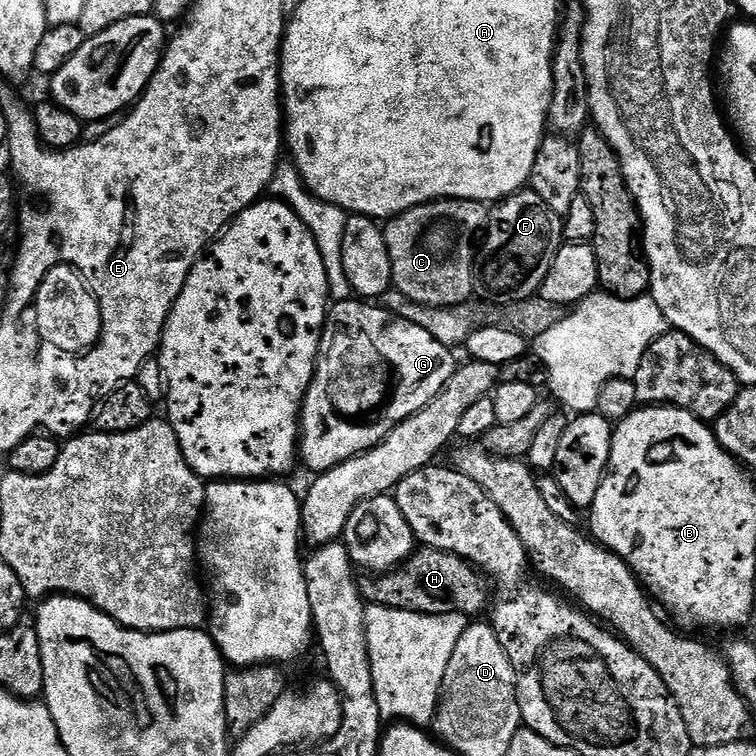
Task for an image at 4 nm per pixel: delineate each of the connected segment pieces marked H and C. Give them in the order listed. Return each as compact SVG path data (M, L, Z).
M427 546L417 547L403 566L387 574L365 575L359 585L360 595L368 604L394 610L410 610L431 616L462 614L476 618L479 612L487 613L490 608L489 581L477 569L453 552Z
M434 200L431 204L420 204L416 208L406 210L400 216L391 217L383 225L384 237L386 238L386 250L390 250L390 266L392 267L392 282L395 291L400 292L406 298L410 298L419 304L425 304L431 308L457 308L459 304L469 303L474 296L474 273L476 270L476 252L474 244L472 248L472 228L483 229L488 223L490 211L487 203L478 200Z

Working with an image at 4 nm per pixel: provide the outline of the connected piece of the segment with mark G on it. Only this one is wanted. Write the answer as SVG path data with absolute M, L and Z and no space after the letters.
M360 298L342 300L338 302L338 310L342 310L342 314L338 310L330 310L330 315L340 326L367 326L371 320L376 327L376 340L380 335L384 338L382 342L390 342L390 358L398 366L398 374L400 374L398 398L396 398L394 406L390 408L390 412L386 414L386 420L380 422L380 426L360 430L360 428L348 428L348 426L336 428L334 422L318 422L318 412L320 412L318 408L322 402L320 402L320 394L314 392L314 410L308 410L310 416L306 414L306 432L300 432L298 441L298 452L302 457L302 464L305 464L312 474L330 470L334 466L354 458L358 453L368 452L382 443L390 434L390 430L394 430L394 426L406 422L406 418L410 418L415 412L428 405L443 390L446 382L450 382L454 370L458 367L457 353L453 349L447 348L442 342L438 342L438 338L426 334L426 330L422 330L422 326L414 326L399 318L393 319L391 321L393 324L387 326L388 320L390 321L387 311L379 310L380 312L376 312L370 317L367 307L369 308L369 305Z

